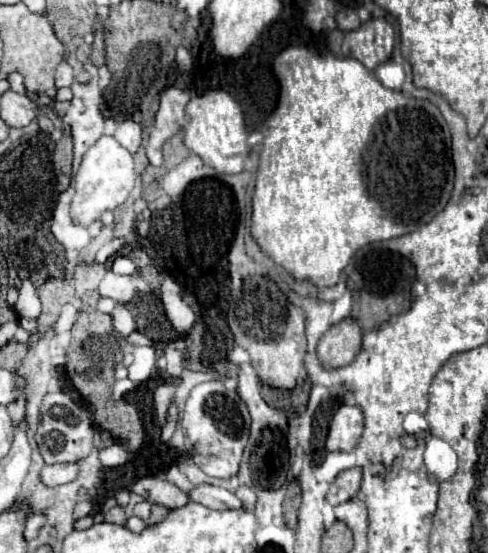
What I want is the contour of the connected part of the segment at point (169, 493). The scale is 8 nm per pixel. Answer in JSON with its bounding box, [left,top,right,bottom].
[130,475,188,509]

